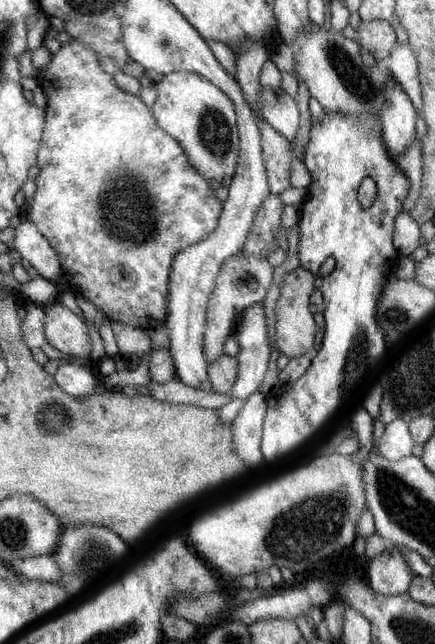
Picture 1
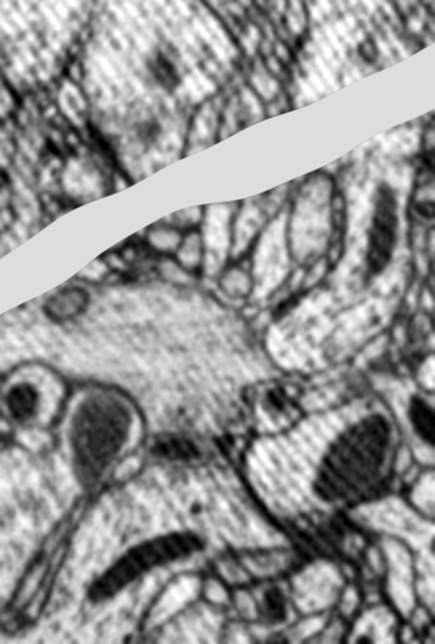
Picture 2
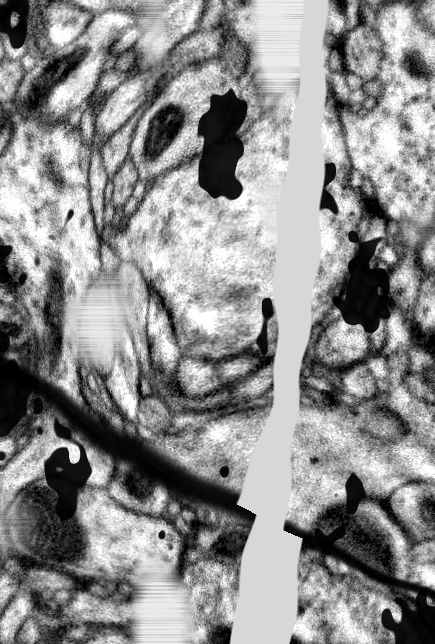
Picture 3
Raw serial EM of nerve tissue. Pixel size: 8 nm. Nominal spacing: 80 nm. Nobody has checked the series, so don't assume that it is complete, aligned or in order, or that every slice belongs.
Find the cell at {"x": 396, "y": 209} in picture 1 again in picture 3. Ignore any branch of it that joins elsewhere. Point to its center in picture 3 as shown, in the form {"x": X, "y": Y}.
{"x": 45, "y": 207}

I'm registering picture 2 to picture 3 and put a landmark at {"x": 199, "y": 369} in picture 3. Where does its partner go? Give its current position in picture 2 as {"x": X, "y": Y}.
{"x": 189, "y": 237}

